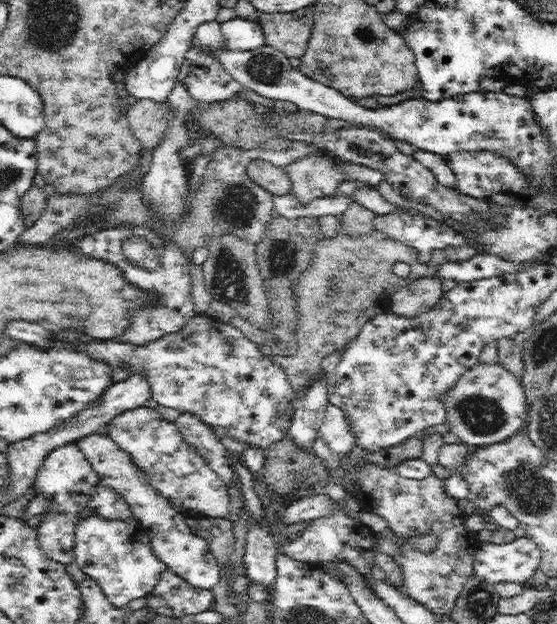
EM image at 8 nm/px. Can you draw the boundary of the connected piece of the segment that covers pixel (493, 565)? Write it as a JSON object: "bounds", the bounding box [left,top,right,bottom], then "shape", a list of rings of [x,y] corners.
{"bounds":[474,536,540,584],"shape":[[[525,536],[511,537],[505,544],[481,544],[475,554],[474,574],[481,580],[529,584],[539,568],[540,549]]]}

